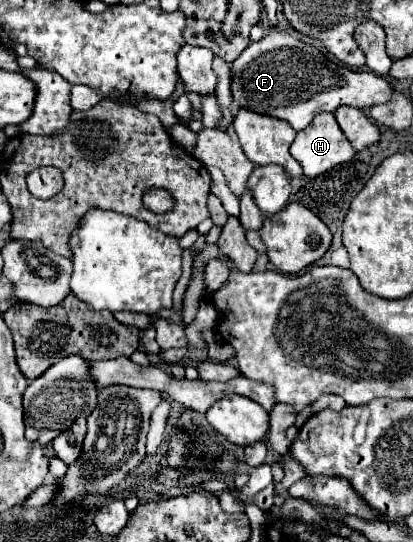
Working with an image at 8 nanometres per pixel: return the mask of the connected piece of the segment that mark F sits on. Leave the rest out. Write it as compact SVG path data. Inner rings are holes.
M275 27L275 31L267 33L261 41L251 43L237 57L237 61L233 61L231 79L233 79L231 93L233 93L233 99L239 107L289 121L289 125L295 131L305 129L317 113L335 111L339 105L351 105L351 107L359 107L359 109L381 105L381 103L389 101L395 93L395 87L389 83L389 79L373 75L371 71L355 71L355 69L347 69L343 65L337 65L337 63L329 61L317 47L301 41L289 29L281 29L281 27Z

